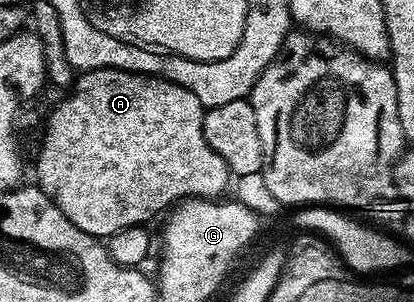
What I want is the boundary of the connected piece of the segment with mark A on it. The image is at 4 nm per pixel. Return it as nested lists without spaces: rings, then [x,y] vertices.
[[[104,68],[79,73],[72,90],[73,92],[67,93],[65,95],[67,98],[51,112],[50,119],[46,122],[46,135],[43,136],[42,147],[38,150],[38,179],[36,182],[41,190],[54,201],[56,208],[60,208],[60,212],[64,212],[64,216],[68,216],[68,220],[76,224],[76,228],[88,232],[96,239],[106,240],[111,234],[121,230],[129,230],[132,226],[149,223],[149,218],[169,211],[175,204],[187,198],[214,200],[225,195],[222,193],[225,192],[226,185],[229,187],[232,182],[230,169],[228,164],[224,164],[224,160],[220,160],[220,156],[216,156],[216,152],[212,152],[208,140],[204,140],[204,120],[202,119],[204,107],[200,104],[200,100],[196,100],[196,96],[192,96],[192,92],[188,92],[188,88],[180,88],[168,80],[152,78],[148,74],[133,74],[127,70]]]

